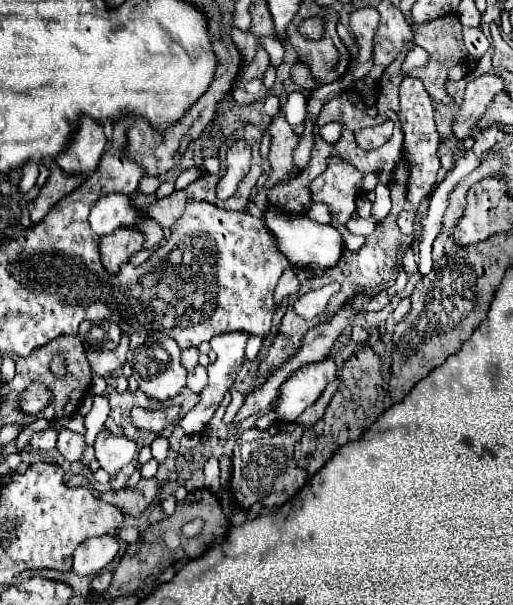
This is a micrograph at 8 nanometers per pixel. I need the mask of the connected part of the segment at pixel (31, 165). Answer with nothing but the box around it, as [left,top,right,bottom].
[20,162,38,192]

